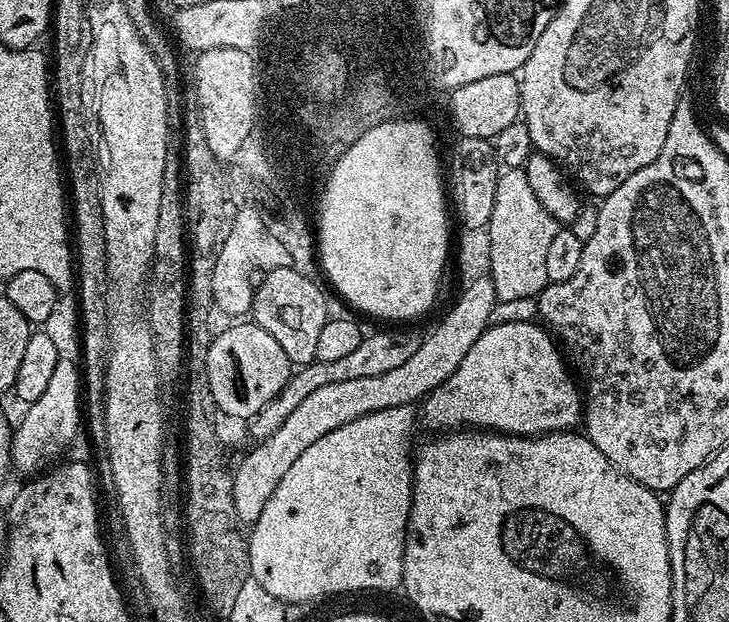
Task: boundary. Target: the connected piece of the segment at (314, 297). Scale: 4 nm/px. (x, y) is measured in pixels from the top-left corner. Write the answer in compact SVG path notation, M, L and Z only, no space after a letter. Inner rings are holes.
M293 268L264 272L263 278L261 284L259 281L255 285L251 319L282 346L293 366L311 364L316 359L322 326L326 326L330 318L328 304L324 301L324 292L319 288L320 284L310 278L304 278Z

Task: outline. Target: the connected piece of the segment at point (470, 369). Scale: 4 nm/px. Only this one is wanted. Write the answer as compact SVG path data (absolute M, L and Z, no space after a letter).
M504 320L501 324L496 322L489 326L478 338L478 342L470 346L470 354L462 358L462 366L458 366L458 370L454 370L454 374L450 374L446 382L442 382L424 397L422 407L424 407L425 426L440 428L436 430L463 428L491 430L506 436L530 437L544 436L547 432L567 432L575 429L582 420L581 389L553 333L547 327L536 324L531 324L528 320Z

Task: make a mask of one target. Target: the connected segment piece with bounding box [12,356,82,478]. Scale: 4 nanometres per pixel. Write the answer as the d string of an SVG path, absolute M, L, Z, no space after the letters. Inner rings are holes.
M62 356L58 365L54 366L45 393L36 402L27 405L20 425L15 425L12 434L12 468L20 471L24 478L47 469L54 462L51 460L56 459L73 440L79 424L82 424L82 410L78 408L81 380L77 361Z

